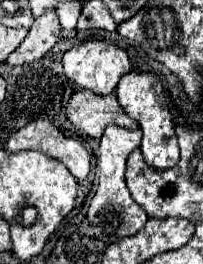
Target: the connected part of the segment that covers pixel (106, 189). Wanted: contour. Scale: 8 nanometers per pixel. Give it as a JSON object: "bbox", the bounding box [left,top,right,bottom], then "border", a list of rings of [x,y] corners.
{"bbox":[87,125,149,245],"border":[[[117,125],[107,127],[101,137],[101,143],[99,143],[99,155],[97,155],[97,167],[95,167],[95,175],[97,175],[99,185],[97,185],[97,191],[91,199],[87,219],[95,231],[95,237],[105,241],[107,245],[113,241],[119,241],[127,235],[135,235],[149,219],[145,209],[131,199],[131,193],[125,185],[125,161],[127,161],[129,153],[139,147],[139,143],[141,143],[139,129],[129,131],[129,129],[117,127]]]}

